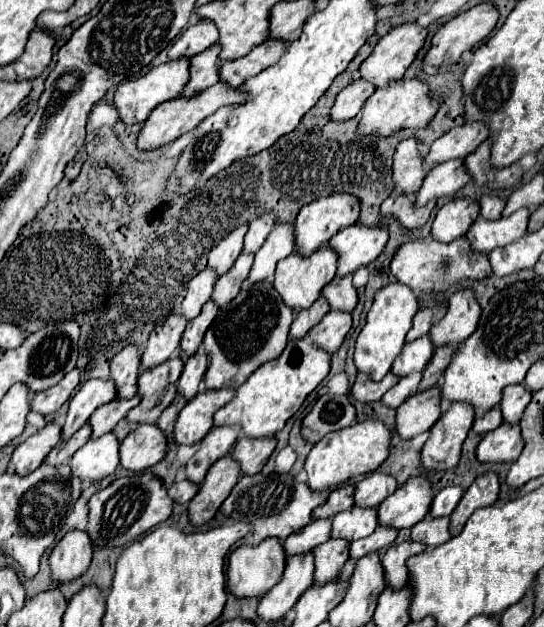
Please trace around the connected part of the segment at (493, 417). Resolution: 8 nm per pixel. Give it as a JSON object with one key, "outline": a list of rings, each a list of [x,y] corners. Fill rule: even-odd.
{"outline":[[[493,407],[493,411],[487,411],[487,413],[481,413],[481,415],[475,417],[475,421],[473,421],[473,433],[485,435],[485,433],[497,429],[501,423],[503,423],[501,411],[499,411],[499,407]]]}

